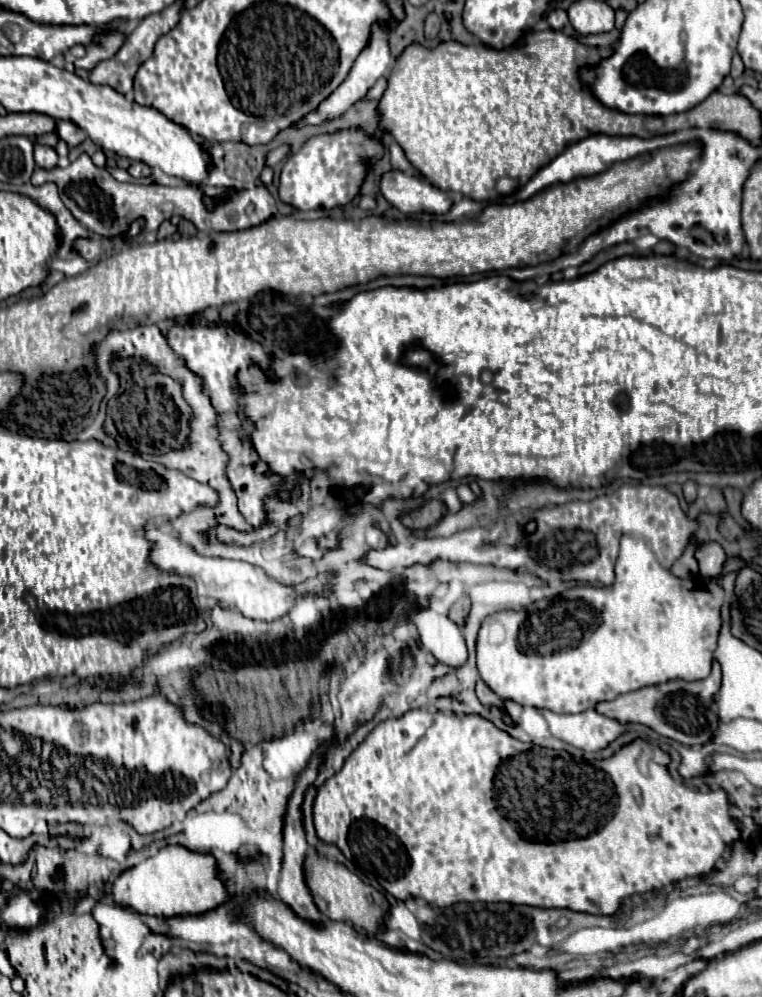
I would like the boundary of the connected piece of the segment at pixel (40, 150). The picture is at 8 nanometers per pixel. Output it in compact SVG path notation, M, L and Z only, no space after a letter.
M35 145L35 163L41 169L53 169L57 167L57 153L53 147L43 147Z

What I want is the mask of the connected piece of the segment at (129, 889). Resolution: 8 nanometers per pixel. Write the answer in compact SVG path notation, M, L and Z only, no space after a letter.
M179 845L163 847L153 859L139 863L133 869L127 869L113 885L111 895L117 905L131 907L143 915L157 917L185 917L199 915L209 909L227 903L225 885L217 879L215 859L211 855L193 853Z

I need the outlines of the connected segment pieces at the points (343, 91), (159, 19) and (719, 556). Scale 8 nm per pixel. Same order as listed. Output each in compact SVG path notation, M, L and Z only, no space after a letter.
M375 25L369 45L367 45L367 47L361 51L361 55L357 57L357 61L355 61L351 73L347 75L347 79L331 93L331 97L327 97L327 99L319 105L317 111L313 111L313 113L307 115L309 125L319 125L319 123L323 123L323 121L335 119L335 117L339 117L341 113L345 113L353 103L357 103L359 99L363 99L363 97L367 95L367 91L375 85L375 81L385 73L385 69L387 69L391 63L393 63L393 57L391 57L391 53L389 53L389 45L387 45L387 29L385 29L385 25Z
M177 1L175 5L169 5L167 9L163 9L163 11L159 11L159 13L153 13L153 15L143 17L143 21L139 21L139 25L129 33L129 37L127 37L127 41L123 43L123 47L121 47L111 59L101 61L101 63L91 71L89 81L91 81L91 83L109 83L115 91L119 91L119 93L123 93L123 95L129 93L129 91L133 89L133 77L135 77L139 65L141 65L147 57L151 57L157 39L159 39L161 35L169 33L169 31L177 25L179 13L181 13L183 5L185 5L185 1Z
M707 541L707 543L699 543L699 573L701 577L713 579L719 577L725 565L725 551L719 543L715 541Z

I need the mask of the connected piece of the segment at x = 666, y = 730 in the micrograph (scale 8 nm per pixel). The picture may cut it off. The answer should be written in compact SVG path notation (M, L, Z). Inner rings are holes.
M715 661L709 677L701 681L667 681L661 685L643 687L631 693L617 697L615 701L599 703L597 711L605 713L607 717L617 719L619 723L641 723L651 727L655 733L669 737L681 745L697 747L705 745L713 739L713 733L719 725L719 717L713 711L713 697L721 685L721 667Z

